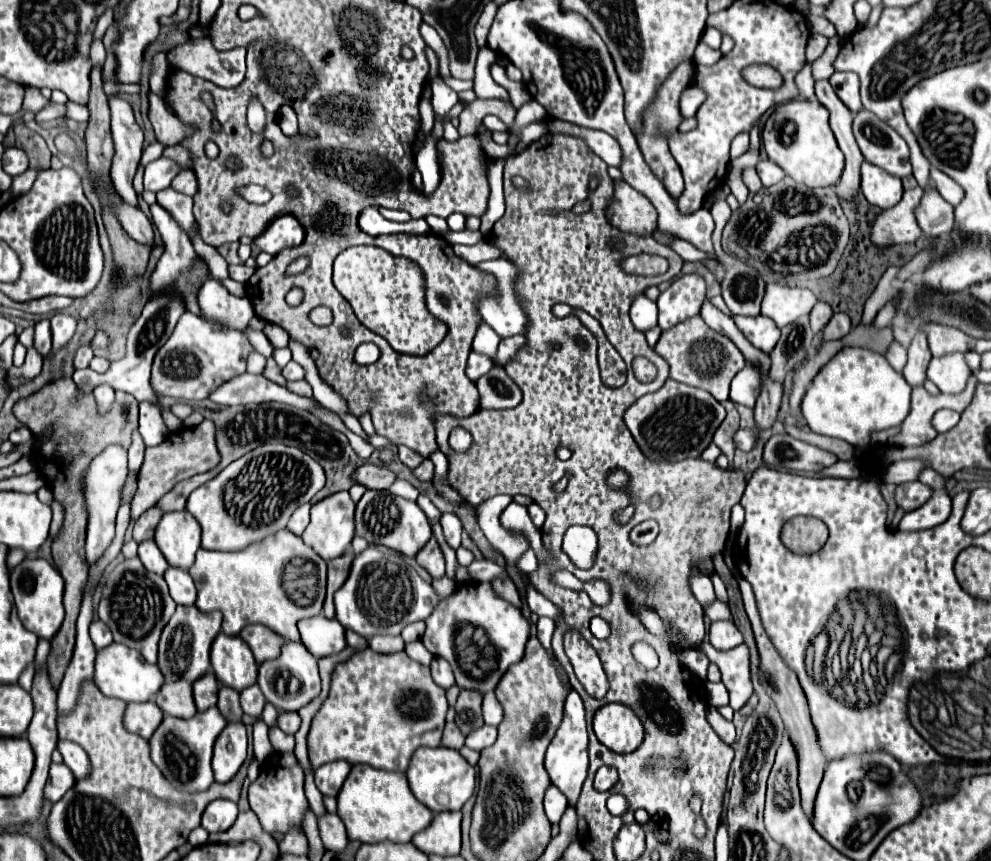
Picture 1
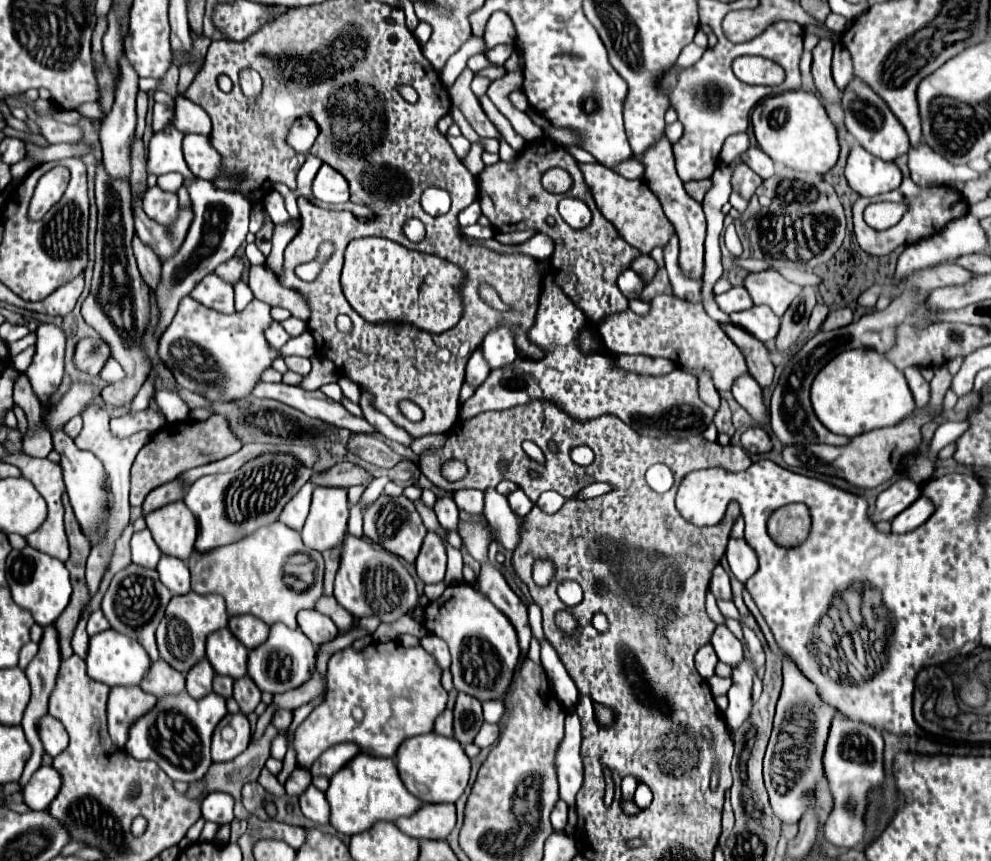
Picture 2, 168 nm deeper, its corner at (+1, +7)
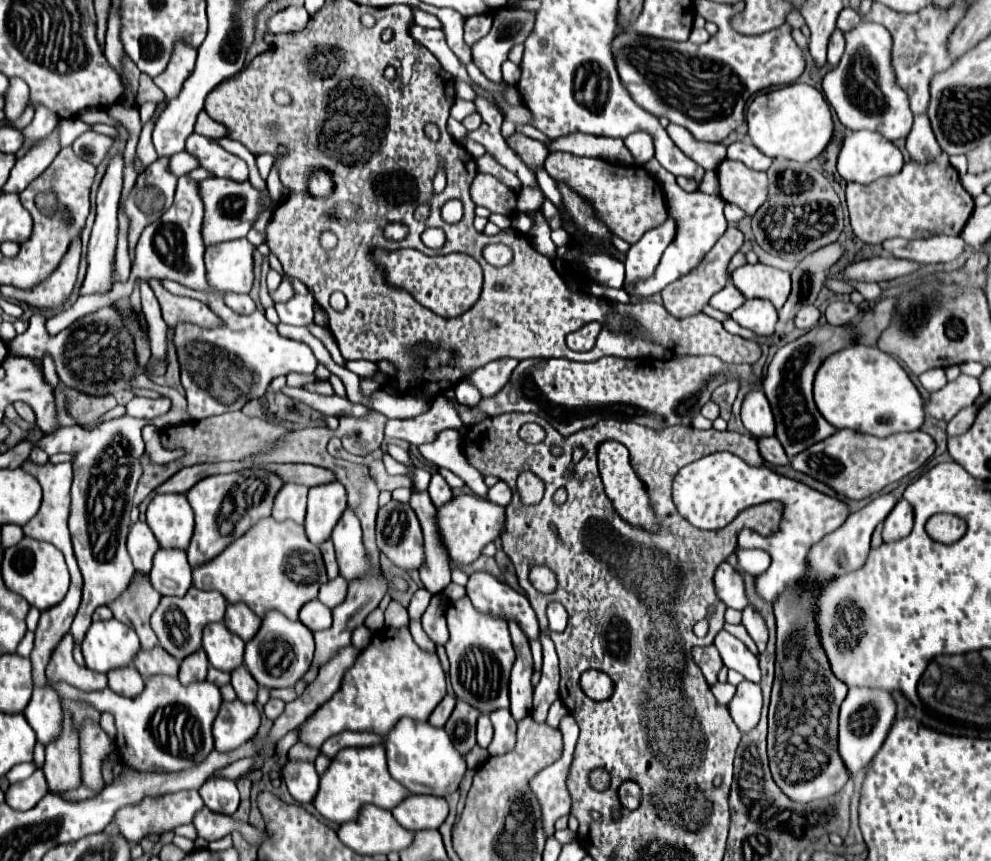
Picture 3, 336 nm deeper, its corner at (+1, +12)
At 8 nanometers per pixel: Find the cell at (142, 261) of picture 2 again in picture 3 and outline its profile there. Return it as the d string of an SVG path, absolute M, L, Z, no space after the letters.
M151 278L149 286L153 288L159 304L161 304L161 312L163 312L163 320L175 328L175 324L179 322L193 322L199 324L203 328L213 328L219 326L219 318L209 310L209 306L205 306L203 302L197 302L193 298L179 298L173 296L159 278Z

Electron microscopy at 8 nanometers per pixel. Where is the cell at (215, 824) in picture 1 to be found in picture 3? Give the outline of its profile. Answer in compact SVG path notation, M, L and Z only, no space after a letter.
M211 778L199 788L199 794L205 806L217 814L231 816L239 806L239 790L233 780Z

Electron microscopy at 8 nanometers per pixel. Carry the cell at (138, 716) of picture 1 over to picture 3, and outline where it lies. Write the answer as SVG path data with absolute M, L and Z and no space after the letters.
M119 668L119 672L109 672L109 688L119 694L119 696L127 696L127 698L135 698L143 692L145 682L139 676L139 672L135 672L135 668Z

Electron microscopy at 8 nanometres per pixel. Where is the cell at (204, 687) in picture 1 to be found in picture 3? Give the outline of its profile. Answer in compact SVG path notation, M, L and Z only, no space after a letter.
M199 650L191 656L187 656L187 660L181 662L179 668L179 680L187 686L193 682L203 682L207 678L207 668L209 668L209 660L205 650Z

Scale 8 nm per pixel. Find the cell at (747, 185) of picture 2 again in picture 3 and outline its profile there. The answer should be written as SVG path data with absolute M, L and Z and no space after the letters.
M725 158L717 168L717 176L721 184L721 198L741 206L749 216L753 216L767 200L765 172L751 170L741 162Z

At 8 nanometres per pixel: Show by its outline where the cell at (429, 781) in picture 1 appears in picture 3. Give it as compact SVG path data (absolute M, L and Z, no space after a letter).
M411 718L399 720L399 726L395 726L385 740L385 750L391 776L411 794L449 796L459 788L467 770L463 754L457 752L447 732L443 728L431 728L429 722L415 722Z

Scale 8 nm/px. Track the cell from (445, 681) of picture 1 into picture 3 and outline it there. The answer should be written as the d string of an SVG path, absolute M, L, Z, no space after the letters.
M433 596L429 608L423 614L423 630L427 632L427 636L437 644L437 646L445 646L449 640L449 630L445 624L445 608L443 608L443 598L441 596Z

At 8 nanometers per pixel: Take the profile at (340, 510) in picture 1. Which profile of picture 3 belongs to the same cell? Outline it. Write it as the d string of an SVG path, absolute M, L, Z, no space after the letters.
M329 482L309 488L305 530L313 544L323 544L331 538L335 524L347 508L347 494L341 482Z

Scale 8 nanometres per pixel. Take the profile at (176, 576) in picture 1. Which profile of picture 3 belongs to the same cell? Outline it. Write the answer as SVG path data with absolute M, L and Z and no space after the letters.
M161 548L155 554L149 578L153 588L163 596L185 596L185 592L191 588L191 566L185 550Z

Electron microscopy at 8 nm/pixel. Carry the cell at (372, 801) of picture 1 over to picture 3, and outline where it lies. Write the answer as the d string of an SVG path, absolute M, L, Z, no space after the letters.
M377 744L377 746L369 746L369 748L347 748L347 750L339 752L339 756L335 756L335 760L331 760L331 766L321 776L319 792L313 800L313 806L327 820L345 824L345 822L357 820L357 816L361 814L361 808L367 804L379 806L383 810L393 810L407 796L409 796L407 788L403 788L397 780L393 780L387 770L385 746Z

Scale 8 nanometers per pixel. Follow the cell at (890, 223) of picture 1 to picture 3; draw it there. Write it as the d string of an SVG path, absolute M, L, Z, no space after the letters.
M947 154L939 160L933 160L931 164L915 164L907 162L899 176L877 180L875 184L847 184L847 208L851 218L853 234L865 242L865 244L883 244L891 238L905 238L905 240L917 240L917 238L931 238L937 234L957 236L963 230L963 224L973 212L973 198L971 194L961 186L957 170L949 164Z

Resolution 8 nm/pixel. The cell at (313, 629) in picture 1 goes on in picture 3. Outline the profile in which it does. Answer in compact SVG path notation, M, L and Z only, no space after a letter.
M313 600L313 602L307 602L301 612L299 612L299 620L311 630L311 632L317 632L317 630L327 630L331 628L331 610L323 604L319 604L319 600Z

